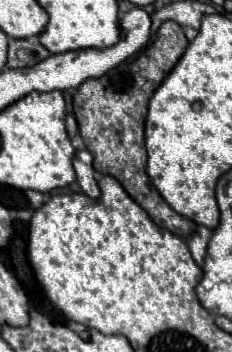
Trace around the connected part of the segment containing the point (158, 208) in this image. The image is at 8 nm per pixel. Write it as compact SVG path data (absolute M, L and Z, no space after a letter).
M167 20L161 24L157 38L135 60L115 66L101 78L91 78L83 82L73 96L73 114L77 118L79 134L85 142L85 148L93 154L93 168L101 174L113 176L127 190L127 194L151 216L151 220L157 226L177 236L189 236L197 224L171 210L171 206L161 198L161 194L151 184L145 172L147 154L145 154L143 122L147 116L147 102L151 94L173 70L173 66L185 52L187 44L189 42L181 26L173 20Z

